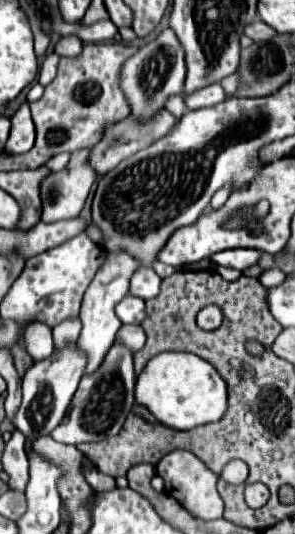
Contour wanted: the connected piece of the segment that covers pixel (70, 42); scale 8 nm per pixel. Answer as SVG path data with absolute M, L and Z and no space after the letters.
M63 37L57 45L55 45L55 53L61 57L77 57L83 51L83 43L75 37Z

